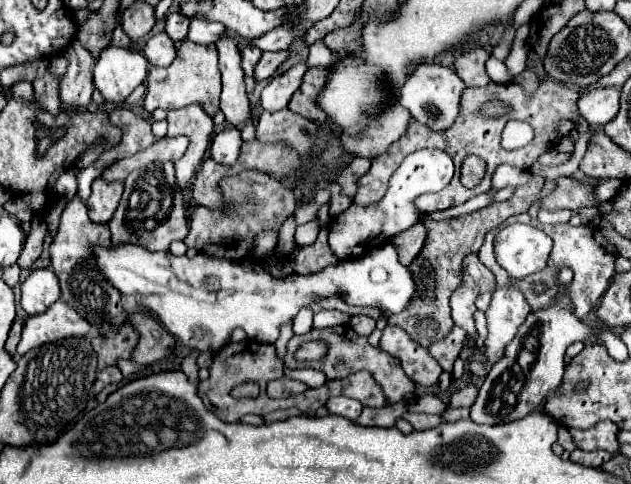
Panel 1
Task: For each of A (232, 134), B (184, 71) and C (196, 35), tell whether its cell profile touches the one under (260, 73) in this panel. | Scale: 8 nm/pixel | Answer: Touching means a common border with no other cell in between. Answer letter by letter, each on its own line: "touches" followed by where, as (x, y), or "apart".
A: apart
B: apart
C: apart

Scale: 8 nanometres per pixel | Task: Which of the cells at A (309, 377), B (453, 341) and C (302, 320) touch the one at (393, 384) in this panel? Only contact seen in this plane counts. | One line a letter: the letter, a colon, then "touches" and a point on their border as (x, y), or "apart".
A: touches (307, 367)
B: apart
C: touches (303, 333)

